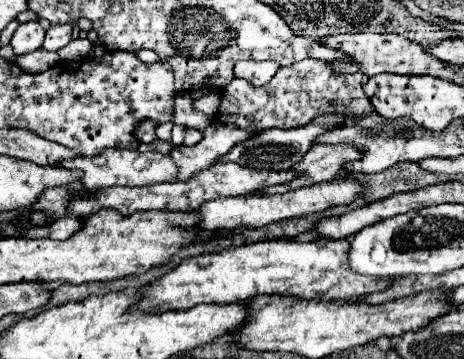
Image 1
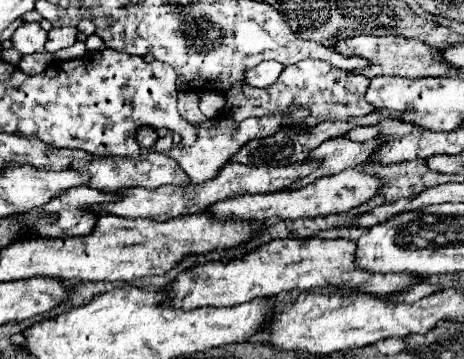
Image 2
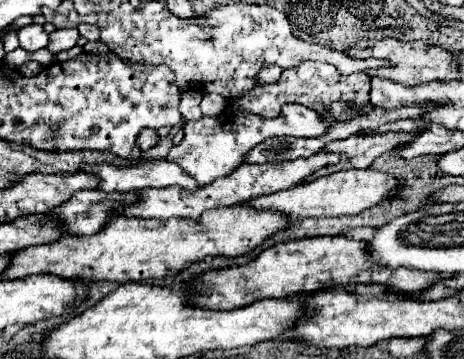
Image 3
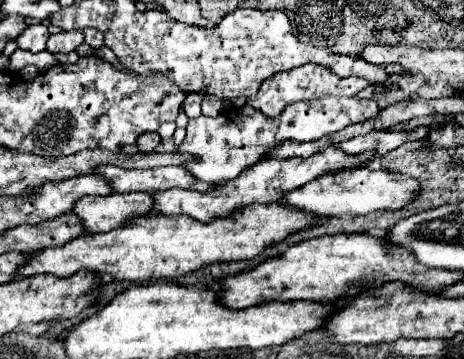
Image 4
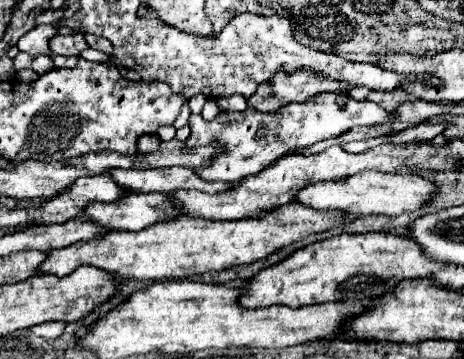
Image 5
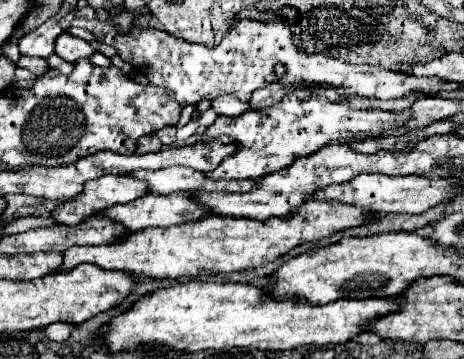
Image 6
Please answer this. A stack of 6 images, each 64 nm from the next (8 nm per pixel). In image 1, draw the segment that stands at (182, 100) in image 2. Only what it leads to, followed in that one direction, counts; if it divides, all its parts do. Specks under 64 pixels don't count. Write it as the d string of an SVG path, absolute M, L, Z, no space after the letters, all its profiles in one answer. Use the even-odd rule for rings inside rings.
M180 92L180 94L176 94L174 118L176 118L176 124L192 126L192 128L198 128L200 132L210 124L210 118L204 116L204 112L200 112L200 110L196 110L196 108L192 106L192 94L190 94L190 92Z

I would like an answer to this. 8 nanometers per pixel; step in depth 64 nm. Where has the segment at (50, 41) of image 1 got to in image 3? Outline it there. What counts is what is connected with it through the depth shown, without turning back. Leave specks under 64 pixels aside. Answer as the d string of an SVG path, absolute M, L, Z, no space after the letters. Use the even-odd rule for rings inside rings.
M76 28L56 30L56 32L50 34L50 42L48 42L46 48L48 48L52 54L56 54L56 52L62 52L62 50L68 50L68 48L76 46L78 38L80 38L80 34L78 34Z

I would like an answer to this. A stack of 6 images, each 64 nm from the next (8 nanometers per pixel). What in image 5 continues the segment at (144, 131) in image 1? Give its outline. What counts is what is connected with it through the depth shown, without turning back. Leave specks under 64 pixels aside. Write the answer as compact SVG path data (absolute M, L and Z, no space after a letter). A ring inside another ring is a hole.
M144 134L140 140L138 140L138 152L142 154L148 154L148 152L156 152L160 146L160 138L156 134Z

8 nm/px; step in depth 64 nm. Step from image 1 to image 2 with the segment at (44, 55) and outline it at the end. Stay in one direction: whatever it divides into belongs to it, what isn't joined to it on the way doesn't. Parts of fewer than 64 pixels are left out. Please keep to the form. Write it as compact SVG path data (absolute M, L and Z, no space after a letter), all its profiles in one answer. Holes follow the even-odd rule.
M38 52L38 54L24 56L24 58L20 60L18 68L20 68L22 72L34 76L34 74L40 74L42 70L46 70L46 66L48 66L52 60L54 60L52 54L48 54L48 52Z

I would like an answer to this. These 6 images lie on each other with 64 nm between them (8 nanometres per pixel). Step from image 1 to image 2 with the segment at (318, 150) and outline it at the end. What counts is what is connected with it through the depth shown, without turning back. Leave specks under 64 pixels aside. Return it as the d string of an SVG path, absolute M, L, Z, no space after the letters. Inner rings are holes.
M350 138L326 140L324 144L320 144L316 150L310 152L310 160L322 162L320 168L314 174L294 182L292 188L306 186L320 176L332 176L332 174L342 172L346 168L362 166L372 158L372 154L376 152L376 148L380 148L380 144L384 144L384 138L372 138L366 142L354 142Z

